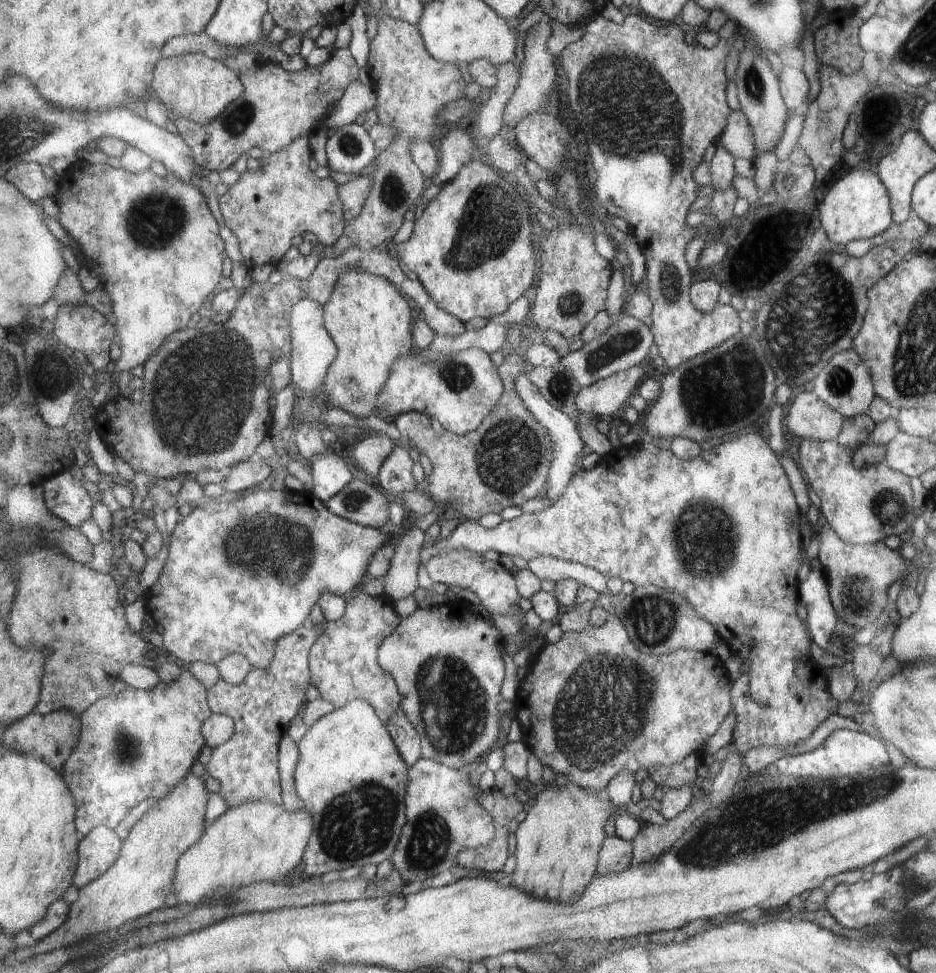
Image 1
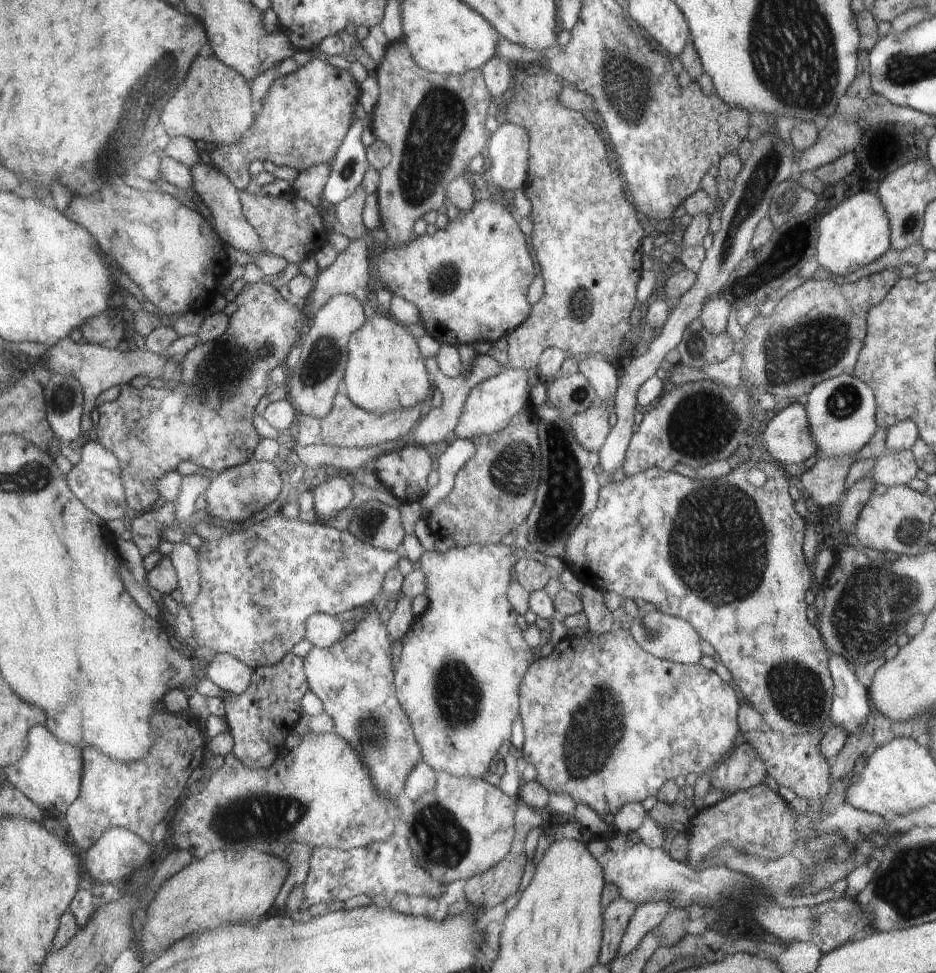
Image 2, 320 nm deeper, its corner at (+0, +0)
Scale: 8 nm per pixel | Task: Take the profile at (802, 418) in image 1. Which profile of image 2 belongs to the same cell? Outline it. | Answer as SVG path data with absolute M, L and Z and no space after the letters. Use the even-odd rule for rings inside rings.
M792 403L778 412L760 436L761 446L781 467L797 465L817 455L805 405Z

